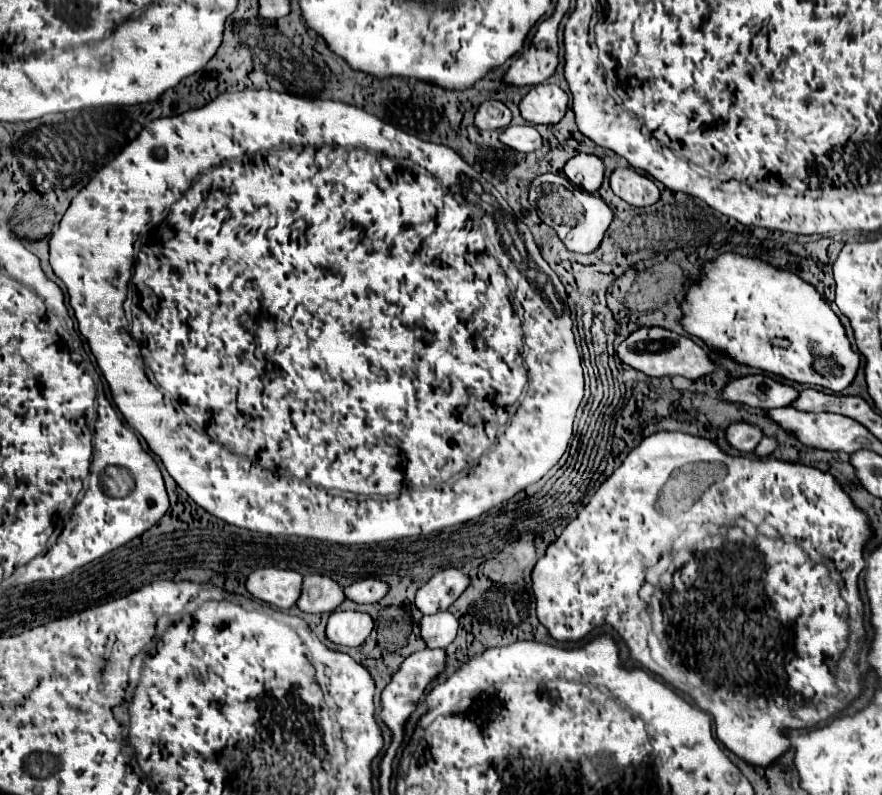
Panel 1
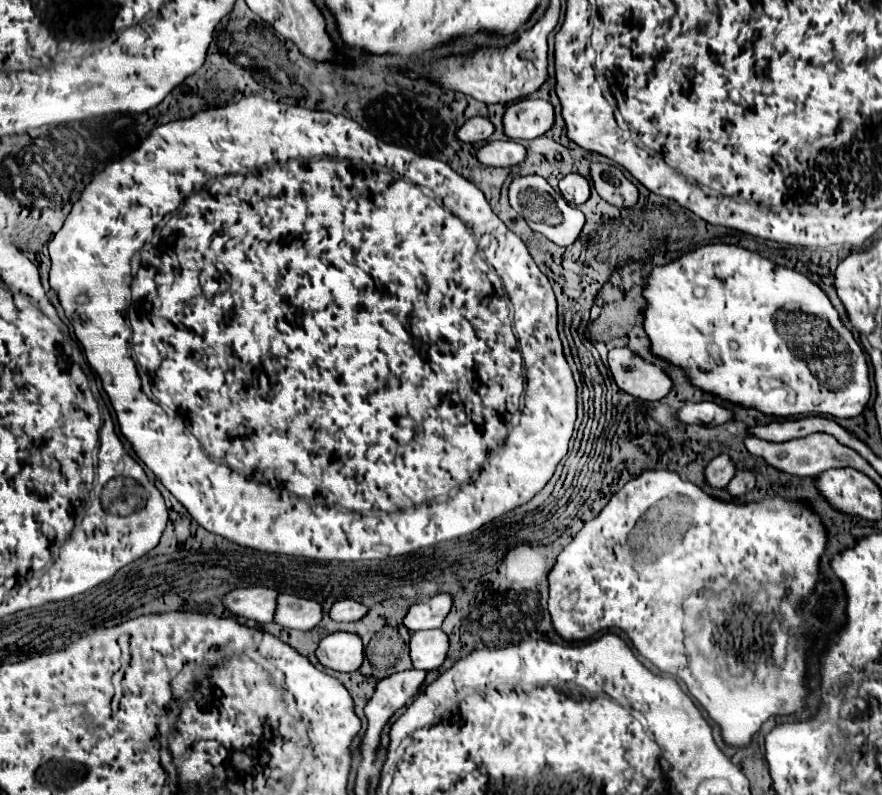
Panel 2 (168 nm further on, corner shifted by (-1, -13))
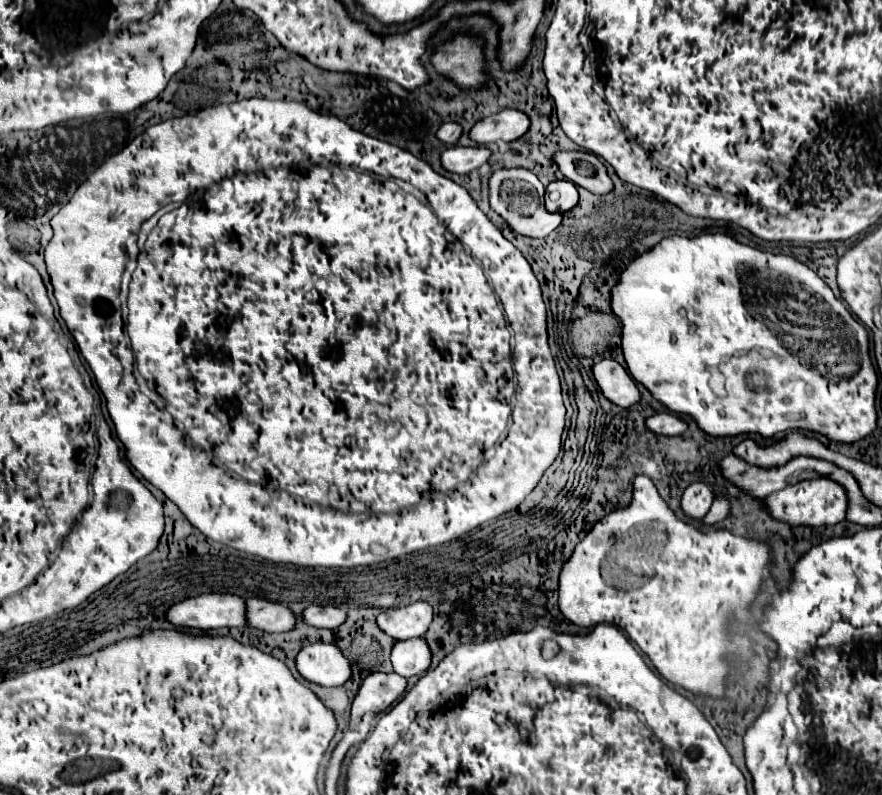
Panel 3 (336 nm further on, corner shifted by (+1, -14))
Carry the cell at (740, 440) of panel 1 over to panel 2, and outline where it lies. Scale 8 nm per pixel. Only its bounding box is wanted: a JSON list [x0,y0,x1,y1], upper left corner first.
[704,455,736,489]

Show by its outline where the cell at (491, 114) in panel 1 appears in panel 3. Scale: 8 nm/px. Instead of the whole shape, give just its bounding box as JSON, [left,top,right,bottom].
[436,122,464,144]

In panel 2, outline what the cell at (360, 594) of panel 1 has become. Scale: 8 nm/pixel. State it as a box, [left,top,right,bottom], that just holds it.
[328,599,368,621]

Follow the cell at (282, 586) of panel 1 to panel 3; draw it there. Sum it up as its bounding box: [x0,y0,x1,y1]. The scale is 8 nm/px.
[166,594,246,630]

